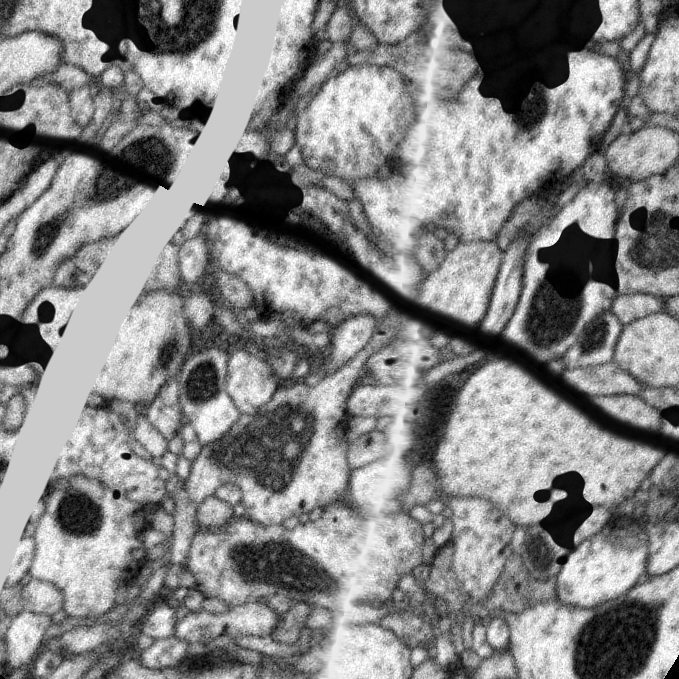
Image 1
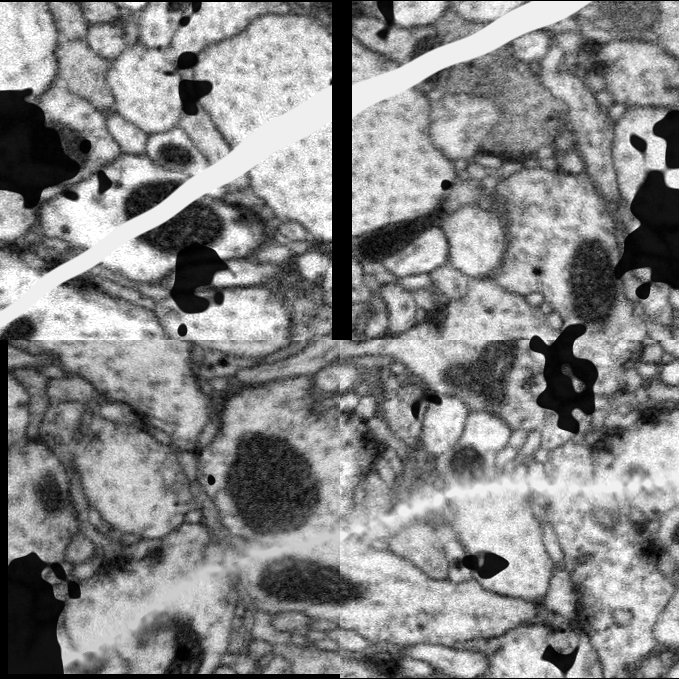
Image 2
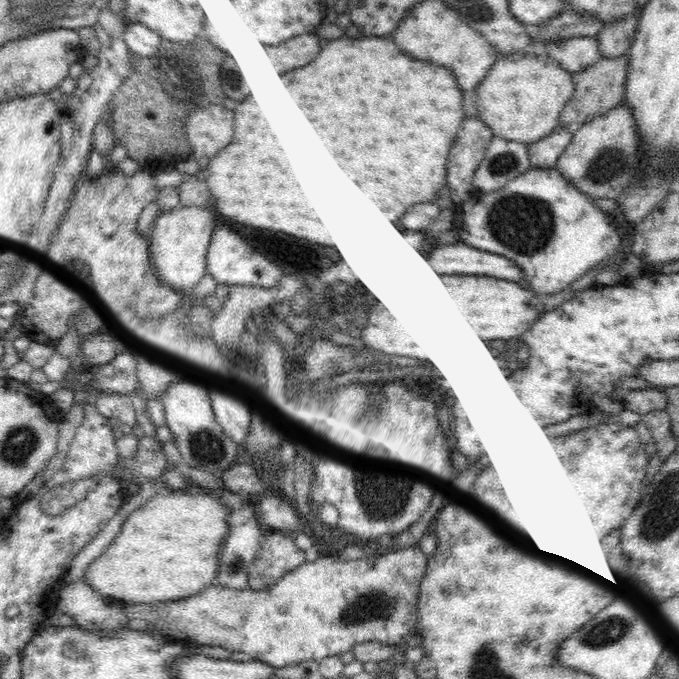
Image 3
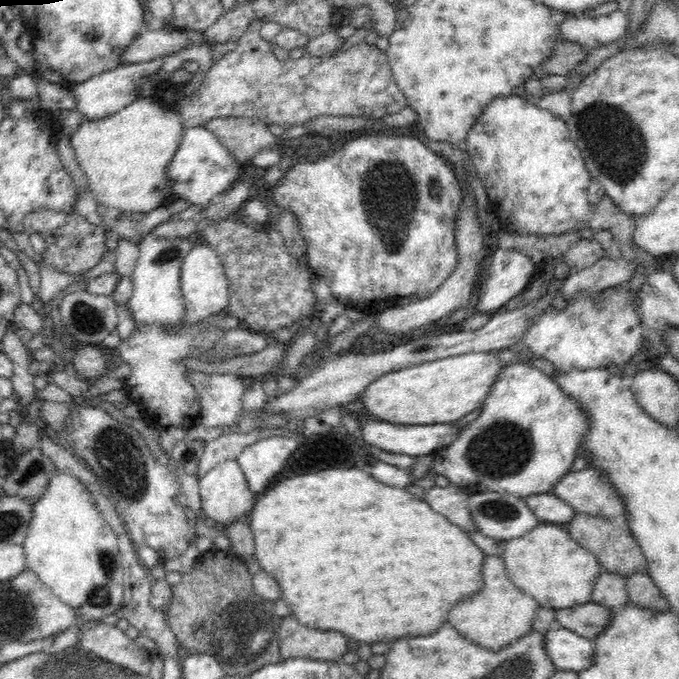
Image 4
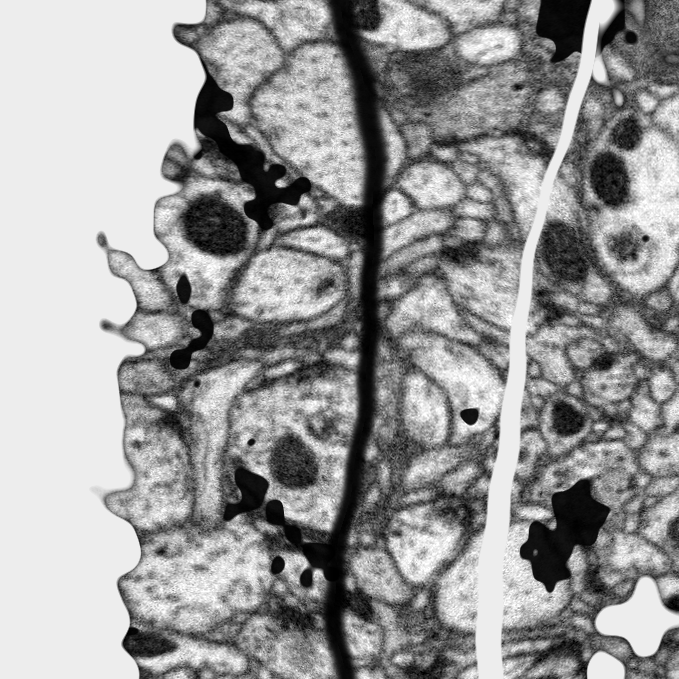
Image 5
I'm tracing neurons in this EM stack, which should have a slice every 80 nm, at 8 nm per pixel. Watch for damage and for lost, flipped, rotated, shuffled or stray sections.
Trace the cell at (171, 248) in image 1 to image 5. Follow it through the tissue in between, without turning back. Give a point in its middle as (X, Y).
(375, 573)

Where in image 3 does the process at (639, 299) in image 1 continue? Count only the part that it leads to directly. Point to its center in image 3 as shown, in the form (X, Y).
(546, 154)

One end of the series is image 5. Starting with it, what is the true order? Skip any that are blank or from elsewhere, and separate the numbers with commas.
5, 4, 3, 2, 1

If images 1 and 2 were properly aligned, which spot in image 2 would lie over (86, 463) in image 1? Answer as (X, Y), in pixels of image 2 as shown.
(600, 511)

